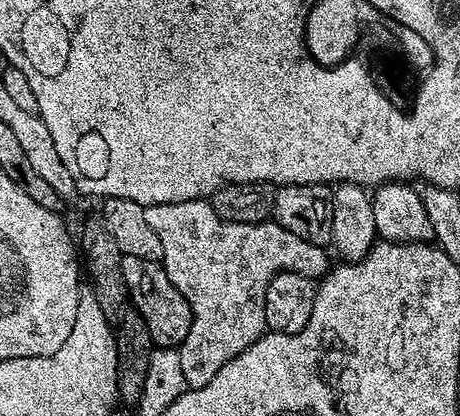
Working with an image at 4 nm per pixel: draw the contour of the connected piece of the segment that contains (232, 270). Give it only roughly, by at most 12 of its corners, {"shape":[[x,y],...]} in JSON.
{"shape":[[207,199],[149,204],[192,325],[178,351],[204,388],[266,322],[279,272],[330,261],[275,222]]}

